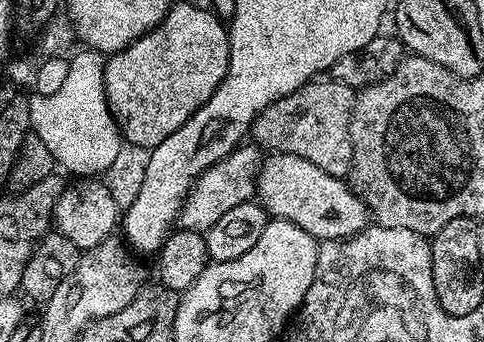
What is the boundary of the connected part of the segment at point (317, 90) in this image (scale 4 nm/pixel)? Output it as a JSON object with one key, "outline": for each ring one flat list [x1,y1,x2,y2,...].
{"outline":[[328,77,304,83,295,93,279,97,263,109,253,122,251,135,262,148,282,155,294,155,311,161,311,165,345,179,353,168,353,146,349,122,353,112,354,88]]}

